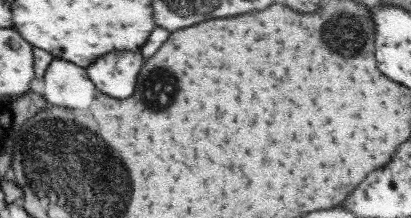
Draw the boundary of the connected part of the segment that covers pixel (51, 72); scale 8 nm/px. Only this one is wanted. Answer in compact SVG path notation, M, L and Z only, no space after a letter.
M53 59L45 71L43 95L48 105L73 110L89 109L97 91L86 68L63 59Z

